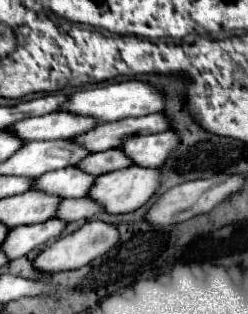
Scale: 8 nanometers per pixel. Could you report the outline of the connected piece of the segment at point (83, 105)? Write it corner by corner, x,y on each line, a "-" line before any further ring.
126,80
126,82
118,82
118,84
108,84
102,88
92,88
92,90
78,90
72,92
68,96
68,102
64,102
64,106
56,112
70,112
76,116
90,116
98,122
116,122
128,116
148,116
154,112
160,112
164,108
164,98
162,94
144,82
138,80

